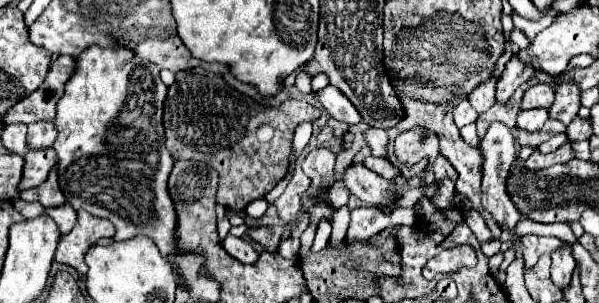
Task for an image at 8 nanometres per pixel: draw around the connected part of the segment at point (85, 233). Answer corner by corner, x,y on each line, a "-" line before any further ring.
78,210
78,222
72,232
68,232
66,236
60,238
54,260
58,264
66,264
66,266
76,268
78,274
84,276
88,270
88,266
84,264
86,250
92,244
96,244
96,240
110,238
110,236
114,236
112,222
108,222
104,218
94,218
92,214

